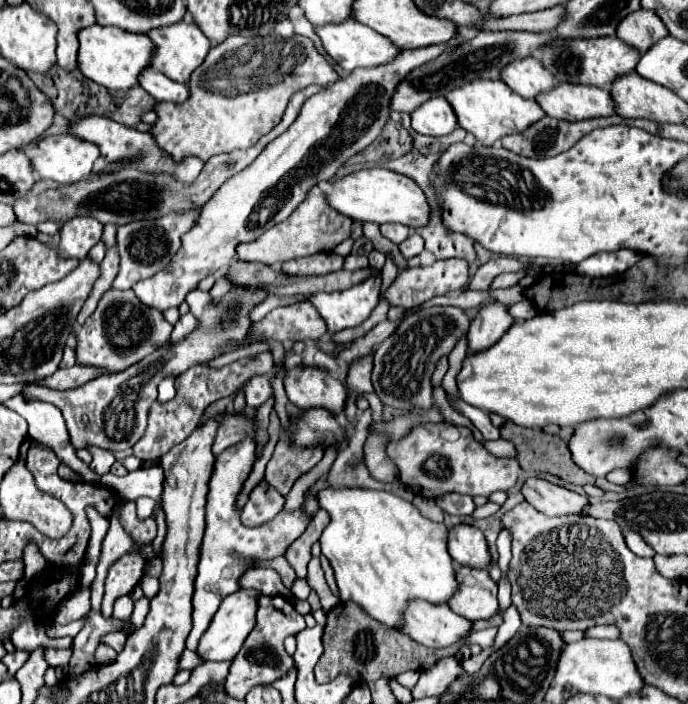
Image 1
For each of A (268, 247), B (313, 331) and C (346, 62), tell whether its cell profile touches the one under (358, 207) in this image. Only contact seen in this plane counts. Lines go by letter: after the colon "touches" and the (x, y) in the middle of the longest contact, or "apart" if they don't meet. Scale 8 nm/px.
A: touches (336, 210)
B: apart
C: apart

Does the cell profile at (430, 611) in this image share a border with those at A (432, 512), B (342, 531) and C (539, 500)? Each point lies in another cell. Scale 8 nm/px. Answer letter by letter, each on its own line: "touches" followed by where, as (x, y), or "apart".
A: apart
B: touches (418, 599)
C: apart

